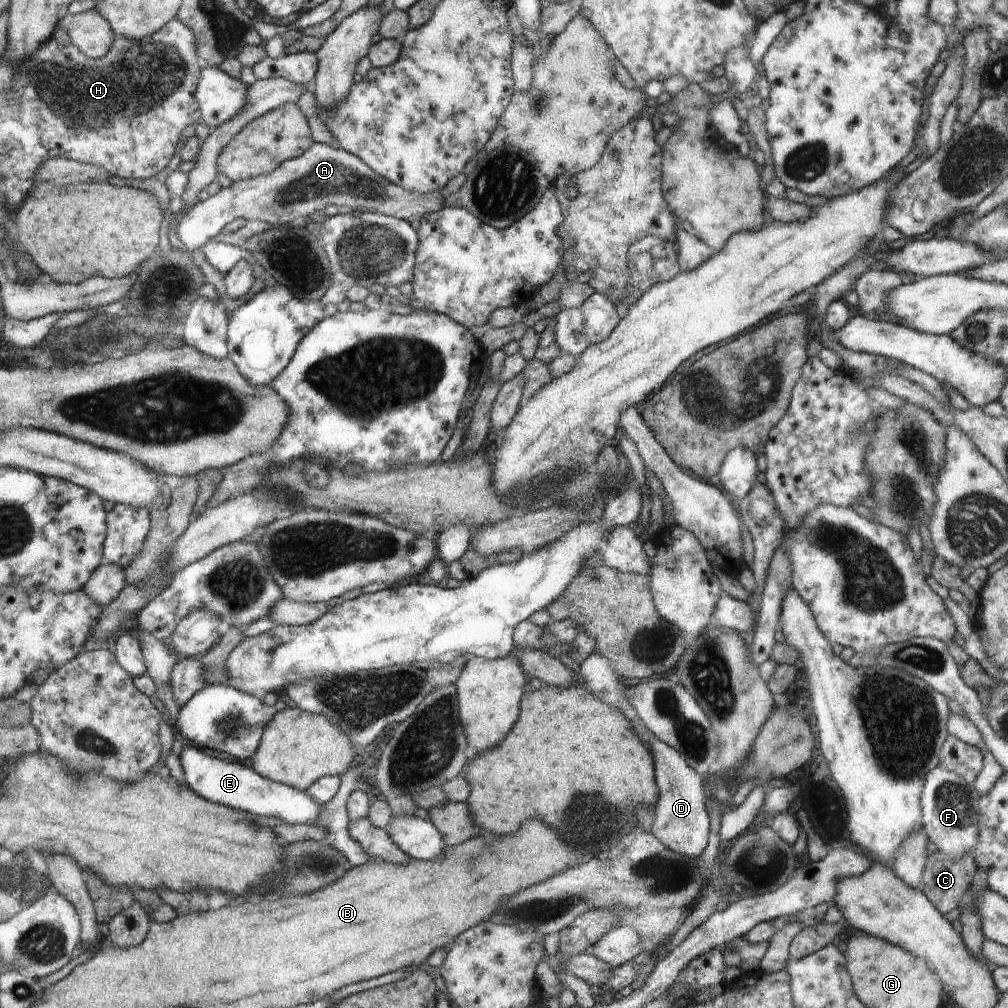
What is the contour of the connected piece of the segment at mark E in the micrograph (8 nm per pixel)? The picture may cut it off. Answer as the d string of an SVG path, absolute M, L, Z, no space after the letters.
M187 745L179 754L182 770L184 772L185 784L188 785L196 794L210 802L226 805L243 813L252 814L252 816L272 817L273 819L285 820L290 824L312 824L318 821L322 814L322 804L316 802L307 791L299 791L294 787L283 785L267 779L258 774L248 763L228 762L228 760L219 760L207 750L198 746Z

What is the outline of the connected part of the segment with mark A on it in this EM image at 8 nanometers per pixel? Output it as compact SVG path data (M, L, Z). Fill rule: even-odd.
M314 143L310 149L307 149L306 153L284 161L272 173L244 181L232 181L230 186L222 187L213 196L204 195L200 202L187 210L184 216L178 220L177 235L182 242L182 246L184 246L183 249L192 252L198 248L202 249L202 246L214 239L217 234L224 233L226 226L236 218L242 217L247 221L264 220L273 225L286 225L289 222L299 224L310 214L325 209L329 204L334 204L334 206L346 211L370 210L389 217L408 220L408 218L414 218L414 216L424 217L427 214L439 211L446 205L446 199L440 191L425 193L408 191L403 186L398 186L386 180L382 175L374 172L363 159L342 147L334 148L327 143Z

